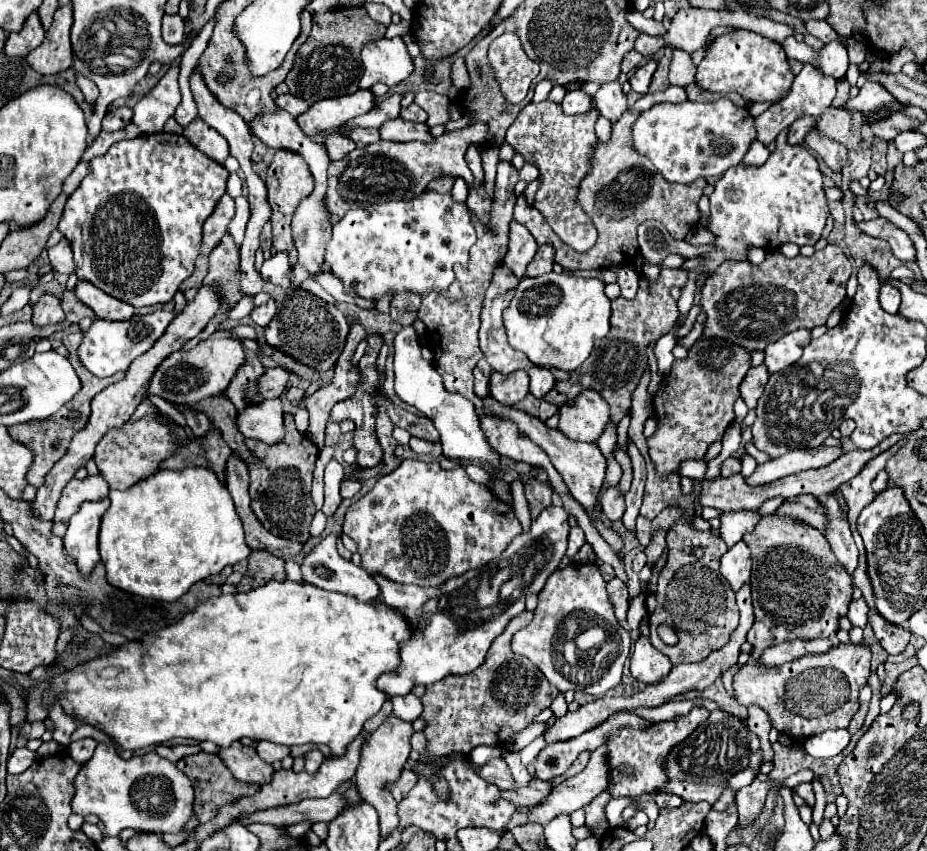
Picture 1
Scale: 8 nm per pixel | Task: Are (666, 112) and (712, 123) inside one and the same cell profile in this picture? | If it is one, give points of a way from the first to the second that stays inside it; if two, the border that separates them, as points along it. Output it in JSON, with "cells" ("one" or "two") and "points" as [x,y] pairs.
{"cells":"one","points":[[689,117]]}

